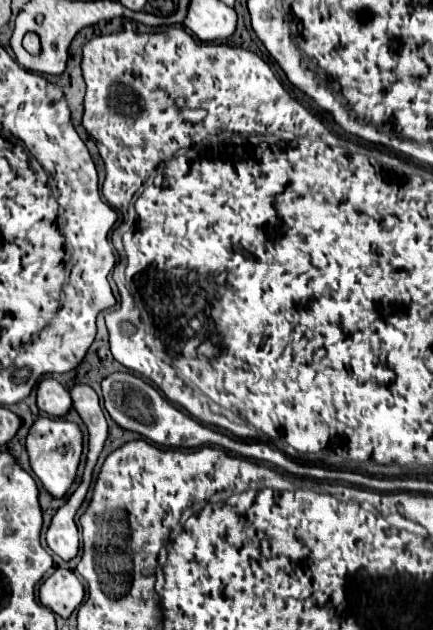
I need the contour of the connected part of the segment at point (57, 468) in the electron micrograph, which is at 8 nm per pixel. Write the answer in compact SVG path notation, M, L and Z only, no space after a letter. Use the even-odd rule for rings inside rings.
M40 416L26 438L26 452L30 458L30 466L42 486L56 498L62 498L74 482L76 468L82 456L82 432L74 422L68 420L52 420L48 416Z

